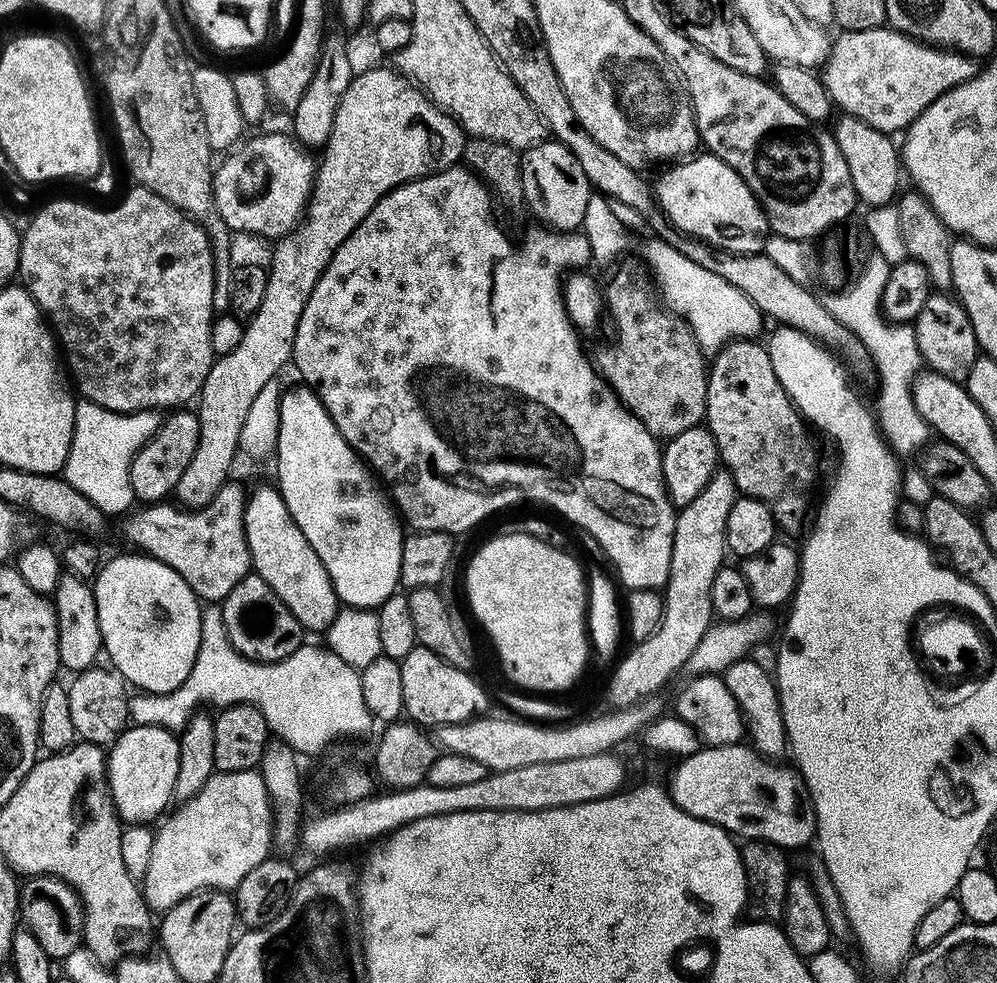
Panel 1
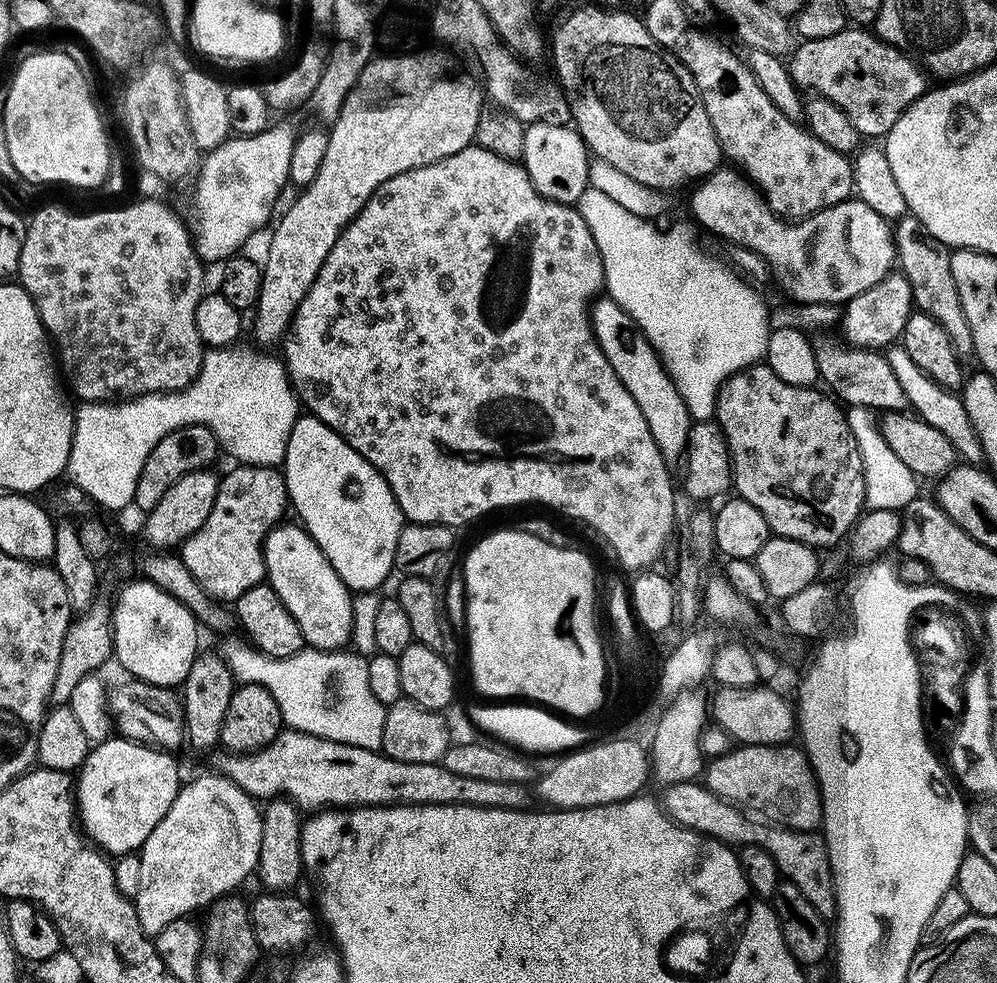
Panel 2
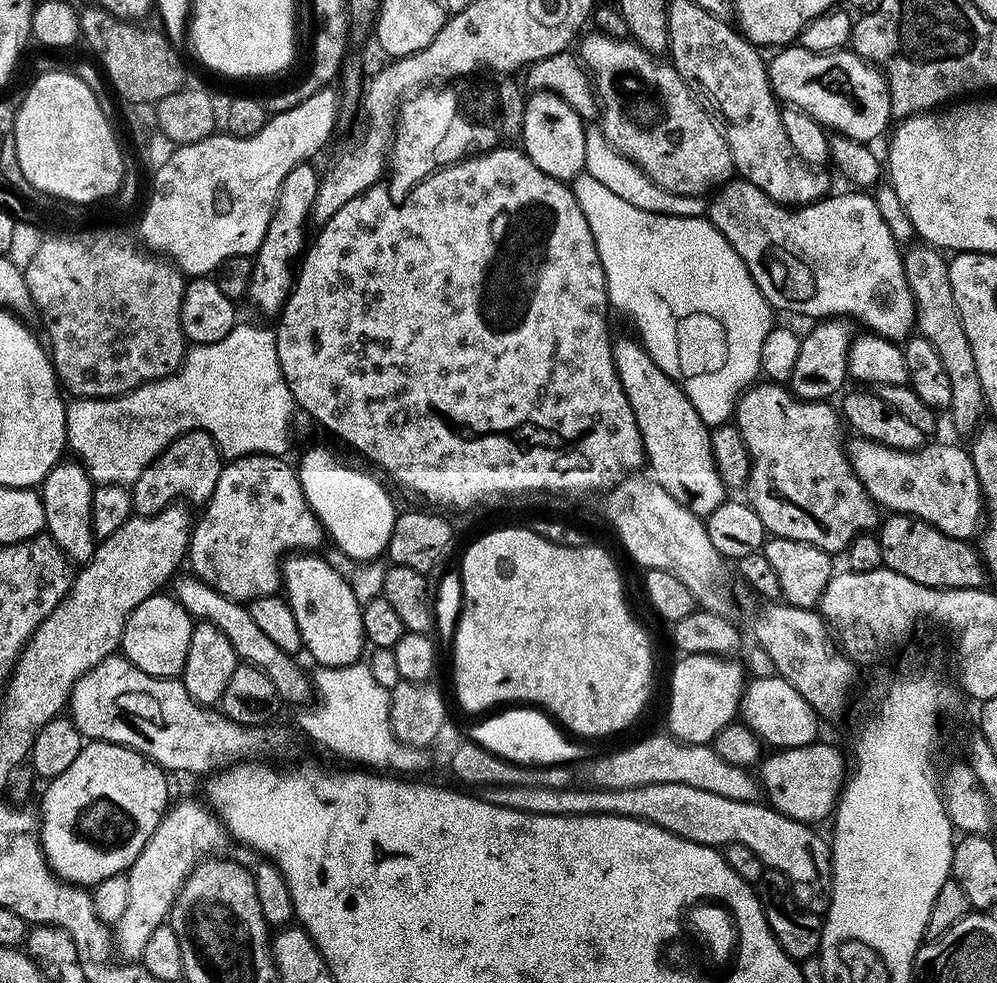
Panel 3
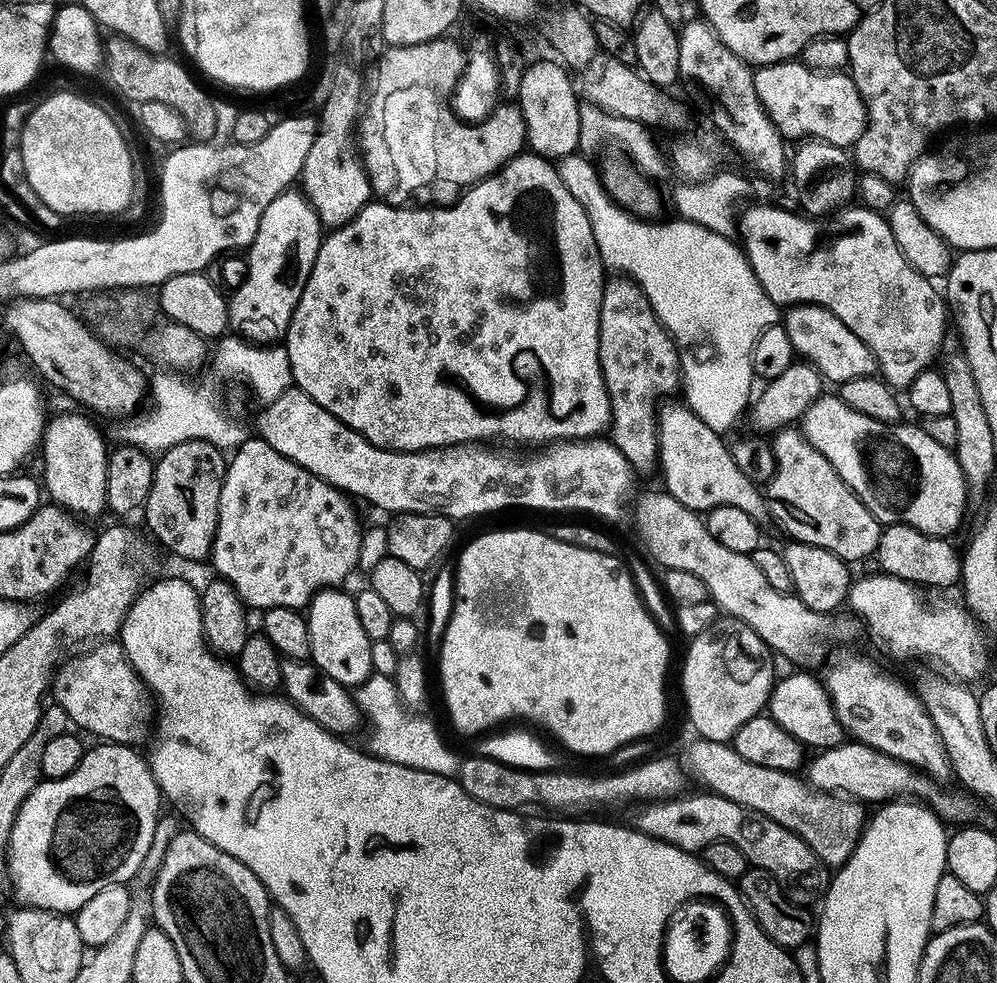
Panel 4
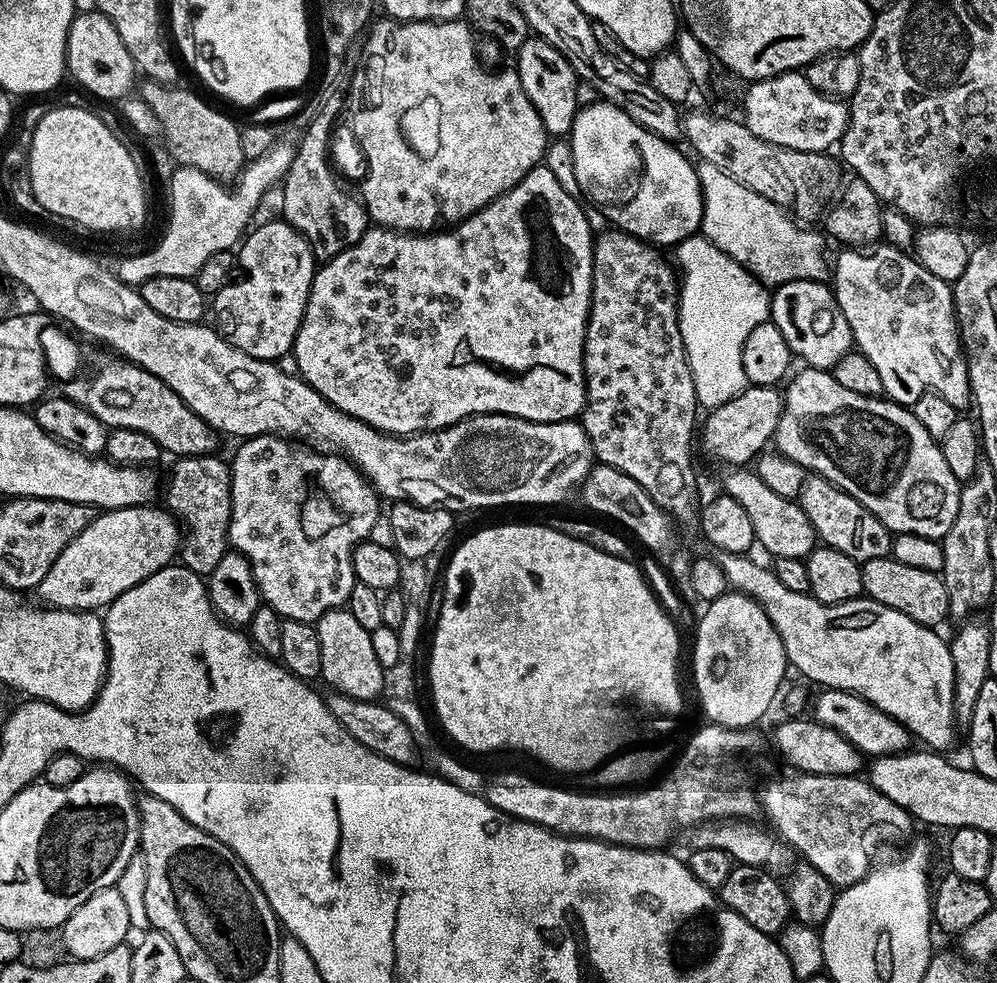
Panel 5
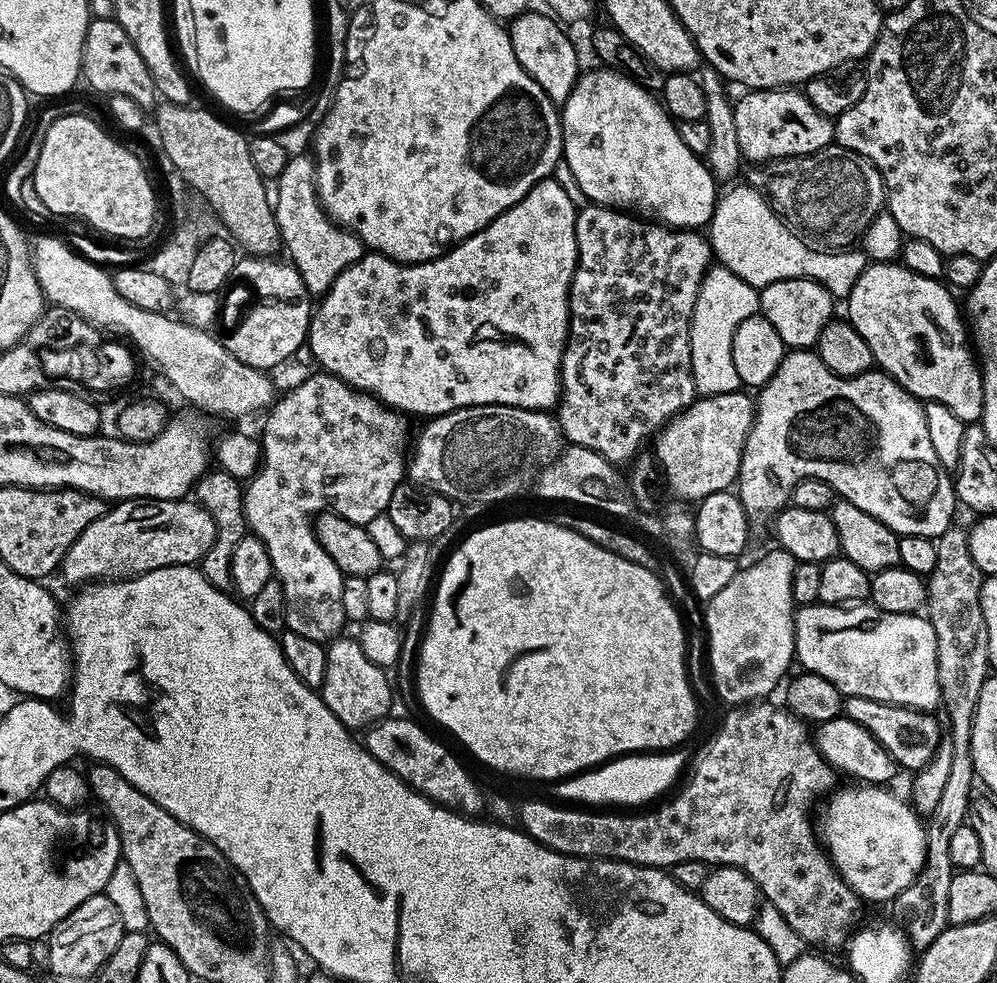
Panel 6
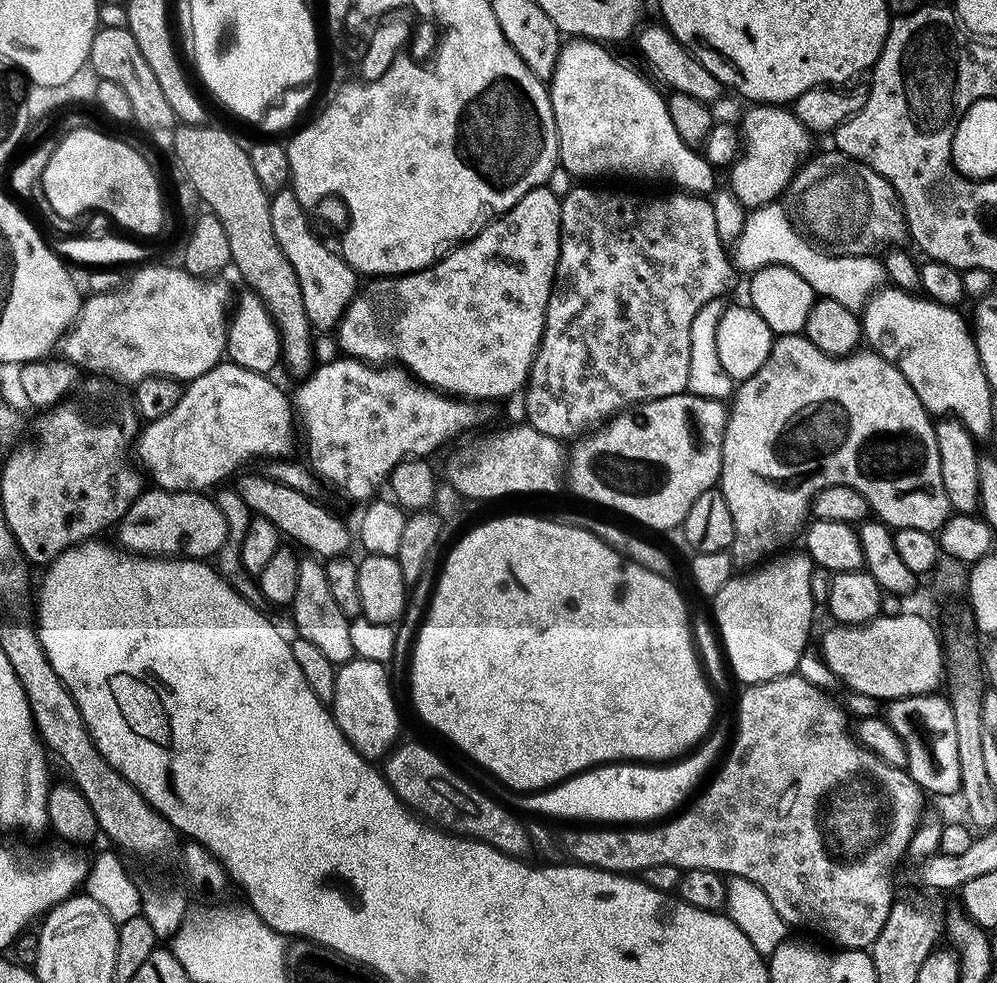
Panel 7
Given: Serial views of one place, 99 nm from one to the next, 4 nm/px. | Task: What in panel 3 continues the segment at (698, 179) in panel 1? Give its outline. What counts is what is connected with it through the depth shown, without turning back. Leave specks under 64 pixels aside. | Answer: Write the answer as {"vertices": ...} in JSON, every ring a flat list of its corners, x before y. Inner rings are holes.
{"vertices":[[733,178,711,197,711,199,713,198,712,204,710,200,706,208,706,216,707,219,711,220,712,225,724,235,726,242,730,242,730,246,734,246,734,250,740,255,742,262,746,262,746,266,750,270,750,274,754,278,758,290,762,290,762,294,768,300,769,304,772,305,773,309,780,311,781,308,784,312,797,312,800,316,816,316,812,318,820,318,825,314,831,314,836,318,848,317,853,321,861,320,868,327,865,329,869,333,885,336,887,340,896,342,901,338,907,337,916,328,916,303,914,302,912,291,904,273,902,248,901,245,896,243,894,234,890,234,890,226,886,226,886,222,882,222,882,214,878,214,878,206,876,205,875,199,860,190,848,191,852,192,844,192,841,196,829,194,823,200,814,201,813,204,785,206,776,203,776,201,768,197,762,190,758,190,758,186,754,186,749,180]]}

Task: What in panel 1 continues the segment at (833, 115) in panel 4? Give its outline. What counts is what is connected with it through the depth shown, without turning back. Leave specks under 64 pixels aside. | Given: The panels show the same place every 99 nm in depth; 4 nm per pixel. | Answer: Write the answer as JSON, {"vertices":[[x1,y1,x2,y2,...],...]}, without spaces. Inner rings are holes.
{"vertices":[[895,28,841,31,839,35,831,41,828,58,822,65,822,79,833,105,841,113,862,118,874,130,889,134,903,133,930,102,954,86,965,84,978,71,973,57,921,44]]}

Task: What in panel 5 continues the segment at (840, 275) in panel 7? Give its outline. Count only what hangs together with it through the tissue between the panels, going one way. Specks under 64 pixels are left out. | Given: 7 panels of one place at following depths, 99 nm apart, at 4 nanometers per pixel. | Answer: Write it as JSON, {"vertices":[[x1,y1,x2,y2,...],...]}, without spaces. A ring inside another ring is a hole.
{"vertices":[[705,160,695,167,704,195,700,232,718,250,734,258,765,286,779,286,791,280,823,281,829,275,830,260,824,257,825,237,819,231,811,232,811,227,801,226,775,200,754,194,742,182,730,178,726,170,718,170,718,166]]}

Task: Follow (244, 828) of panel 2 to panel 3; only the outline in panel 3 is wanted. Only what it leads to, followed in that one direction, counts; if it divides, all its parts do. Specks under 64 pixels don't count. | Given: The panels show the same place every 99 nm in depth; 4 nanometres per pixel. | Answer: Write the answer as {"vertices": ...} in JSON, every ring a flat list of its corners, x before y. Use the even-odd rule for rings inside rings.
{"vertices":[[184,800,181,804,173,803,164,817,160,820,160,825,154,830,150,842,138,854,138,858,132,867,128,869,126,875,130,882,130,899,126,906,126,914,117,920,114,925,114,936,118,941,118,948,125,952,127,959,132,962,139,961,142,950,146,946,150,934,158,930,158,926,169,919,172,906,176,902,176,896,180,893,188,875,196,869,201,860,211,857,213,854,220,854,224,847,230,844,228,829,221,824,215,812,211,811,207,803,196,800]]}

